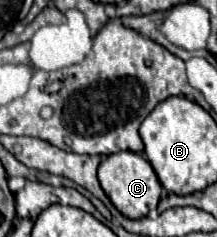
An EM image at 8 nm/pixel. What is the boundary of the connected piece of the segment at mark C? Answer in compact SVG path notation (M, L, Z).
M117 152L107 156L99 164L99 182L113 206L127 218L143 218L149 214L149 210L157 208L159 204L159 194L161 194L161 184L159 178L149 164L149 160L143 154L137 152Z

